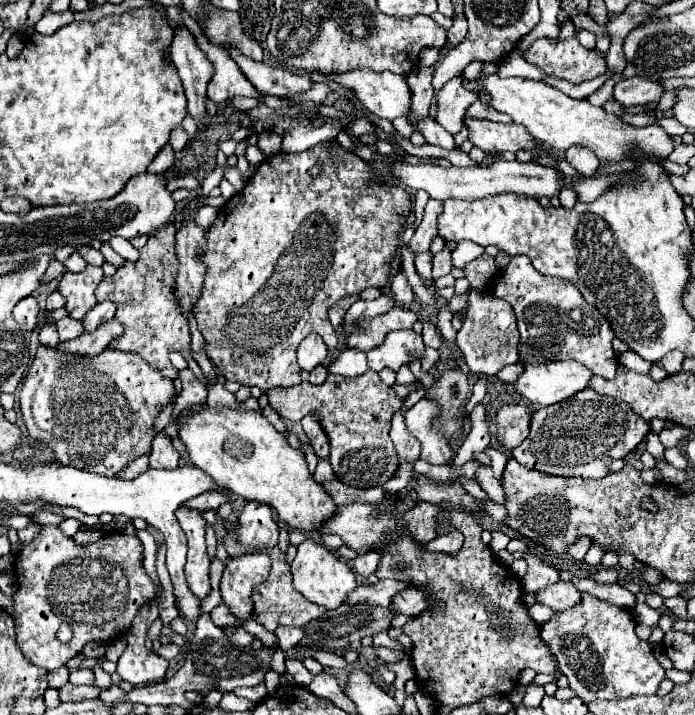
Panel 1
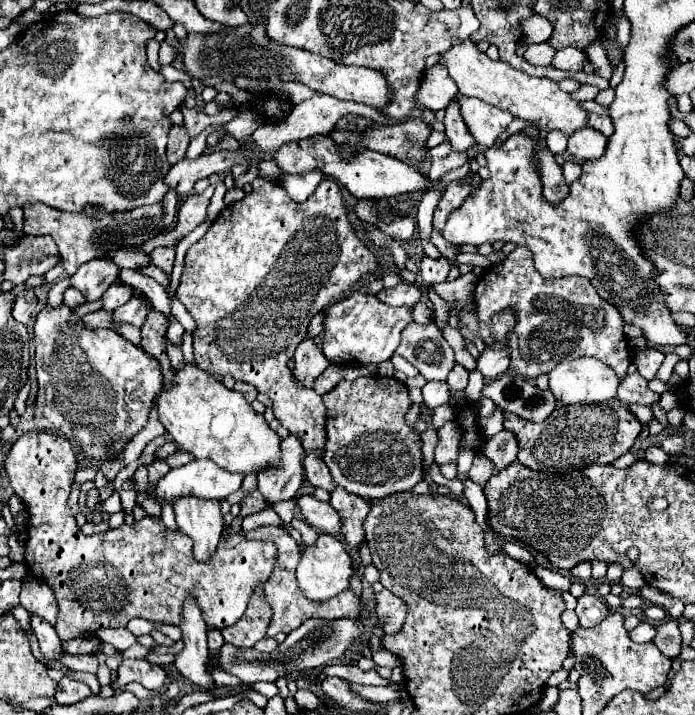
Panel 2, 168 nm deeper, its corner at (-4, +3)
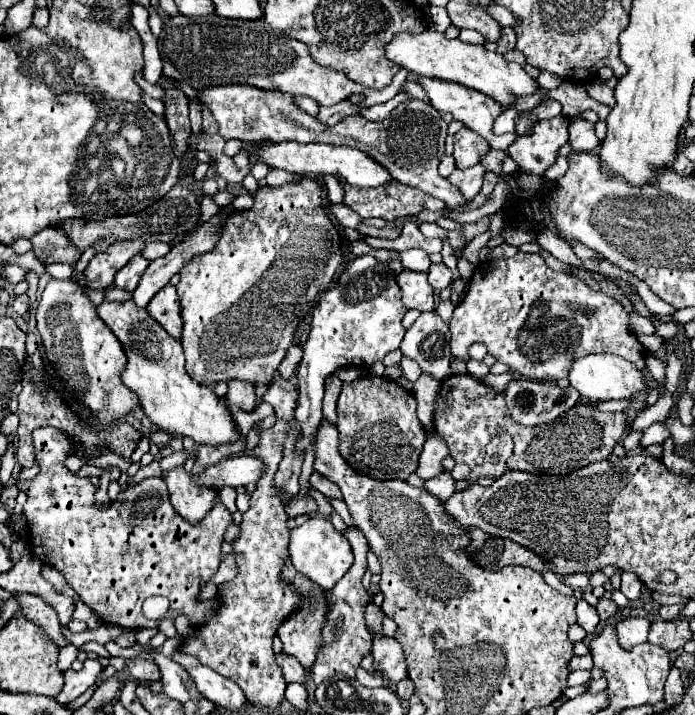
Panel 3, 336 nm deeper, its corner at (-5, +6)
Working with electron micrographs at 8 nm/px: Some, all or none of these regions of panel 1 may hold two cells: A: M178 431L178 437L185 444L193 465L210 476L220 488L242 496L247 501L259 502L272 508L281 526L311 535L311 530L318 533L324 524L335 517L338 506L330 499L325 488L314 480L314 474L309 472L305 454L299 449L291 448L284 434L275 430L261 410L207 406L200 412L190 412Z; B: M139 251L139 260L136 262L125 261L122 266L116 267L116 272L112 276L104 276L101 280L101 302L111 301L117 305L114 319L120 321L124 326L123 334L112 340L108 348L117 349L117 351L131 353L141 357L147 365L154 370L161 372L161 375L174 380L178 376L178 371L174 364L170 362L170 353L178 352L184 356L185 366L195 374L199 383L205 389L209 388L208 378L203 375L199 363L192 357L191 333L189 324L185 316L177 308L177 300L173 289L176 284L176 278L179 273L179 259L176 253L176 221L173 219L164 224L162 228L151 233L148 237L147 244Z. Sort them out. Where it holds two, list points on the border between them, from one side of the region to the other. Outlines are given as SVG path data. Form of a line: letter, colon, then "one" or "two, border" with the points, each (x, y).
A: one
B: one

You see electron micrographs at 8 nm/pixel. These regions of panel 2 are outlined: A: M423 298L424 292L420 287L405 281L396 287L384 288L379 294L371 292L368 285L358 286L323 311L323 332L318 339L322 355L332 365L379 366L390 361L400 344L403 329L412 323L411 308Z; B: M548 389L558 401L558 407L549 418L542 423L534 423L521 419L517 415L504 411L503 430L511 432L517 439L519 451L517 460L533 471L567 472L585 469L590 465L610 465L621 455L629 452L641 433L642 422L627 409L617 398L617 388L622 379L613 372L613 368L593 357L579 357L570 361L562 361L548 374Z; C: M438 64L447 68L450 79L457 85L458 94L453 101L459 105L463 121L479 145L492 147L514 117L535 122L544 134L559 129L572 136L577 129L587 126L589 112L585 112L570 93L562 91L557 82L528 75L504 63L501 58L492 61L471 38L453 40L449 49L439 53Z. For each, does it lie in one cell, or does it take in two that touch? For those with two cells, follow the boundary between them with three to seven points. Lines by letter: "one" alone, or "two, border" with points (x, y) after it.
A: two, border (377, 294), (387, 304), (392, 306), (404, 305), (410, 308)
B: two, border (616, 398), (596, 403), (584, 402), (559, 405)
C: two, border (458, 93), (485, 100), (502, 110), (507, 110), (514, 116)

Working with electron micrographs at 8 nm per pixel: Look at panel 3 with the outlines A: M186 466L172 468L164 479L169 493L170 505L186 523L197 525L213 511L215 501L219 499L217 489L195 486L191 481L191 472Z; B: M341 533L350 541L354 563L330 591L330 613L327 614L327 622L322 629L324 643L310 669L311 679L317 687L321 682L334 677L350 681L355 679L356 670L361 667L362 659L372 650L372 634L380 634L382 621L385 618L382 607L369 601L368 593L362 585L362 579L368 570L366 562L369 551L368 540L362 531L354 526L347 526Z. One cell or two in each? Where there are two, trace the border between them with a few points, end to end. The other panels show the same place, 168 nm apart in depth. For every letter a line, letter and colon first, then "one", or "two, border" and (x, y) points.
A: one
B: two, border (369, 601), (365, 605), (363, 618), (366, 627), (372, 633)

